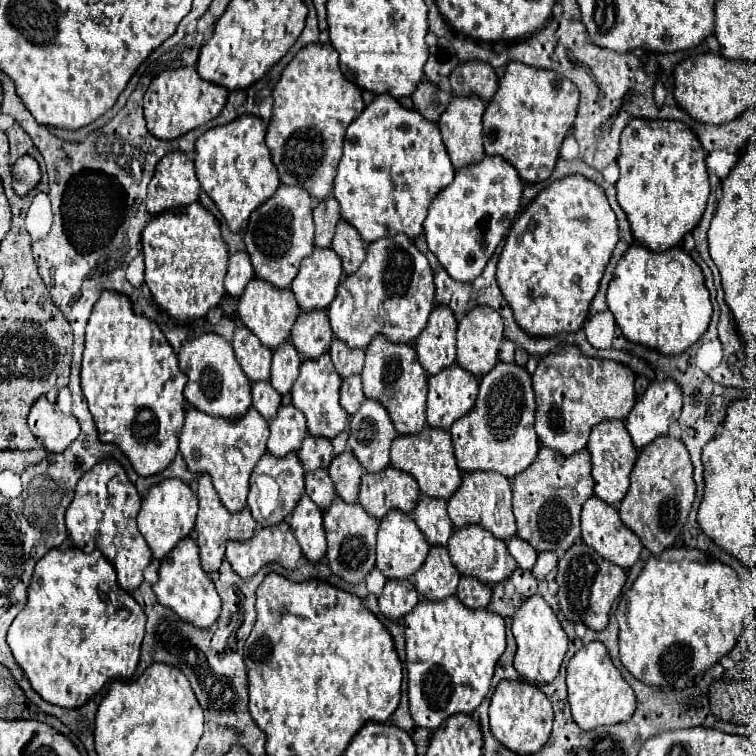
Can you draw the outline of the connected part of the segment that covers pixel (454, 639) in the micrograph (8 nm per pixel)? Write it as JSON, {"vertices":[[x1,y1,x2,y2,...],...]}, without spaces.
{"vertices":[[453,595,445,601,423,599,403,619,407,641,407,671,409,671,409,711,419,727,435,731,447,717,455,713,473,713,485,699,495,665,505,651,505,621,489,609,467,609]]}

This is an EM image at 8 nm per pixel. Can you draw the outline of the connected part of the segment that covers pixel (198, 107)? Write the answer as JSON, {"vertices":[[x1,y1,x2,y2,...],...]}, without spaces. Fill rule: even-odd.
{"vertices":[[193,67,163,71,151,81,145,93,143,107,145,107,145,121,147,121,149,133,163,141,177,139,189,133,191,129,197,129,209,123,211,119,215,119,221,113,221,109,225,107,227,97,229,97,229,91,225,87,203,81]]}

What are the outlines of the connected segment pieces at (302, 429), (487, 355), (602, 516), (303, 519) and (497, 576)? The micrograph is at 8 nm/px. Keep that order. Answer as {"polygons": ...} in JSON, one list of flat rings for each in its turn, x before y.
{"polygons":[[[281,405,277,417,269,423,271,435,267,441,267,451,277,457,285,457,291,451,301,449,301,441,309,435,305,425,305,415,293,405]],[[475,307,459,321,457,329,457,365,467,369,471,375,485,375,493,365,497,365,499,345,503,341,503,321,499,313,489,307]],[[597,497,587,499,585,505,583,505,583,511,581,511,581,531,583,531,583,533,581,533,583,541,585,541,591,549,595,549,603,559,619,565,621,569,633,567,633,563,635,563,635,561,639,559,639,555,641,555,643,545,641,545,641,541,637,539,637,535,621,523,619,513,617,513,617,509,615,509,613,505,605,503,605,501,597,499]],[[303,495,297,503,293,515,291,515,291,529,301,545,303,555,307,561,317,563,323,559,327,541,325,541,325,529,323,529,323,511,309,499,309,495]],[[469,525,469,527,455,529,449,543,447,543,447,551,451,555,453,565,459,569,461,575,475,577,489,587,507,581,513,575,513,571,517,569,517,563,513,561,513,557,509,557,505,541,495,539,491,533,487,533,487,529,483,529,479,525]]]}

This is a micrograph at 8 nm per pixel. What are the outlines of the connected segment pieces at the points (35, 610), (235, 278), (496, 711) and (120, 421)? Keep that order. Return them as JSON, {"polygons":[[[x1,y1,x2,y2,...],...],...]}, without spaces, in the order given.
{"polygons":[[[67,547,51,549,41,561,37,561,27,589,27,605,11,623,7,643,35,693,51,705,75,709,83,707,107,683,133,677,139,665,143,633,145,613,141,605,117,585,117,573,103,553,99,549,85,553,77,547]],[[237,251,229,257,229,271,225,277,225,289,233,297,239,297,247,283,253,279,253,265,249,261,249,255,245,251]],[[501,681,491,697,489,727,493,737,517,755,537,753,549,739,553,725,553,709,545,693,529,681]],[[103,291,97,305,93,307,89,325,85,327,81,387,99,431,99,439,103,443,115,443,127,455,139,477,161,473,177,455,177,435,185,421,185,383,187,379,177,367,177,355,173,353,157,323,143,315,135,315,129,297,123,293]]]}

